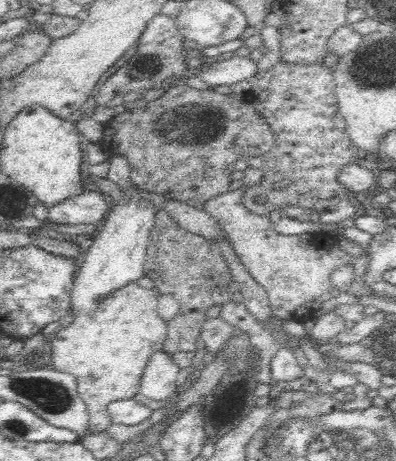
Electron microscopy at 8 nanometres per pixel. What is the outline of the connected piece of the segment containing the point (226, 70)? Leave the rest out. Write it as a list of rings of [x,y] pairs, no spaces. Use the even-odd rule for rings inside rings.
[[[248,54],[233,55],[226,60],[215,62],[199,78],[214,87],[219,85],[230,87],[239,81],[249,81],[259,70],[261,69],[258,68],[258,62]]]

